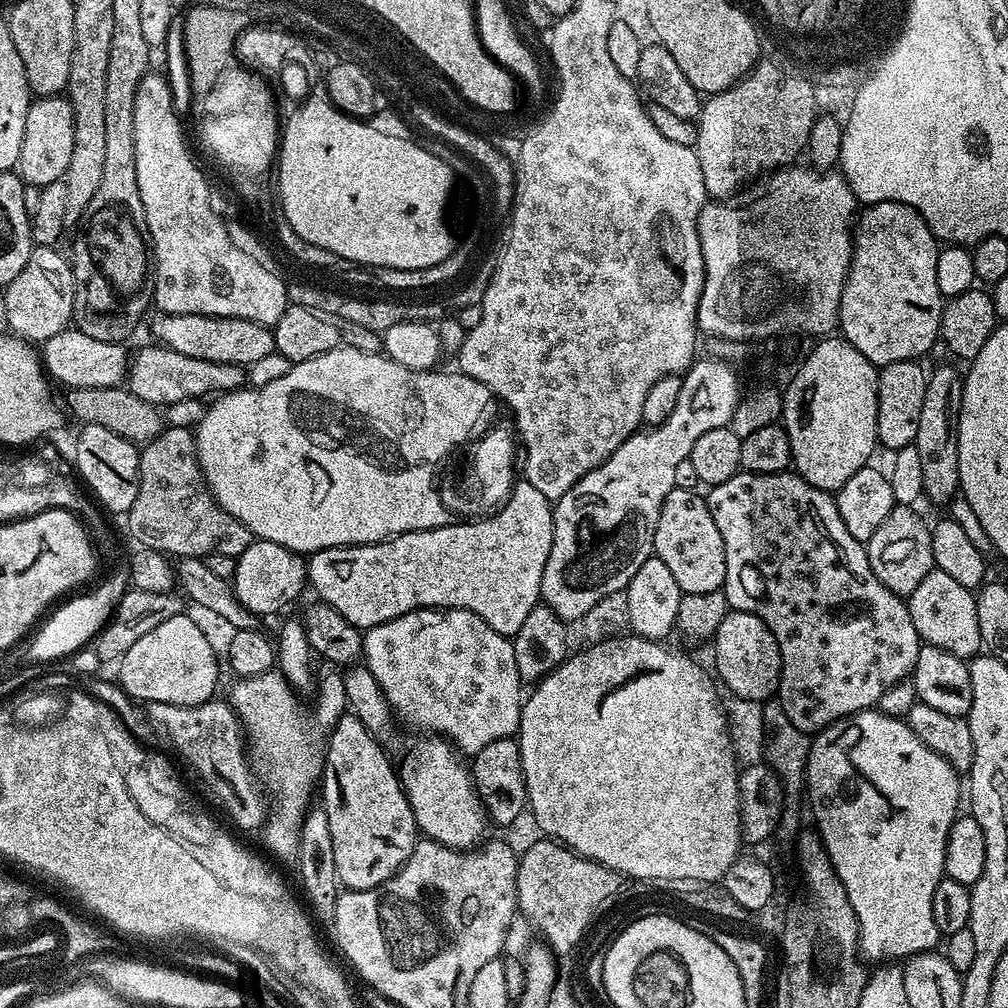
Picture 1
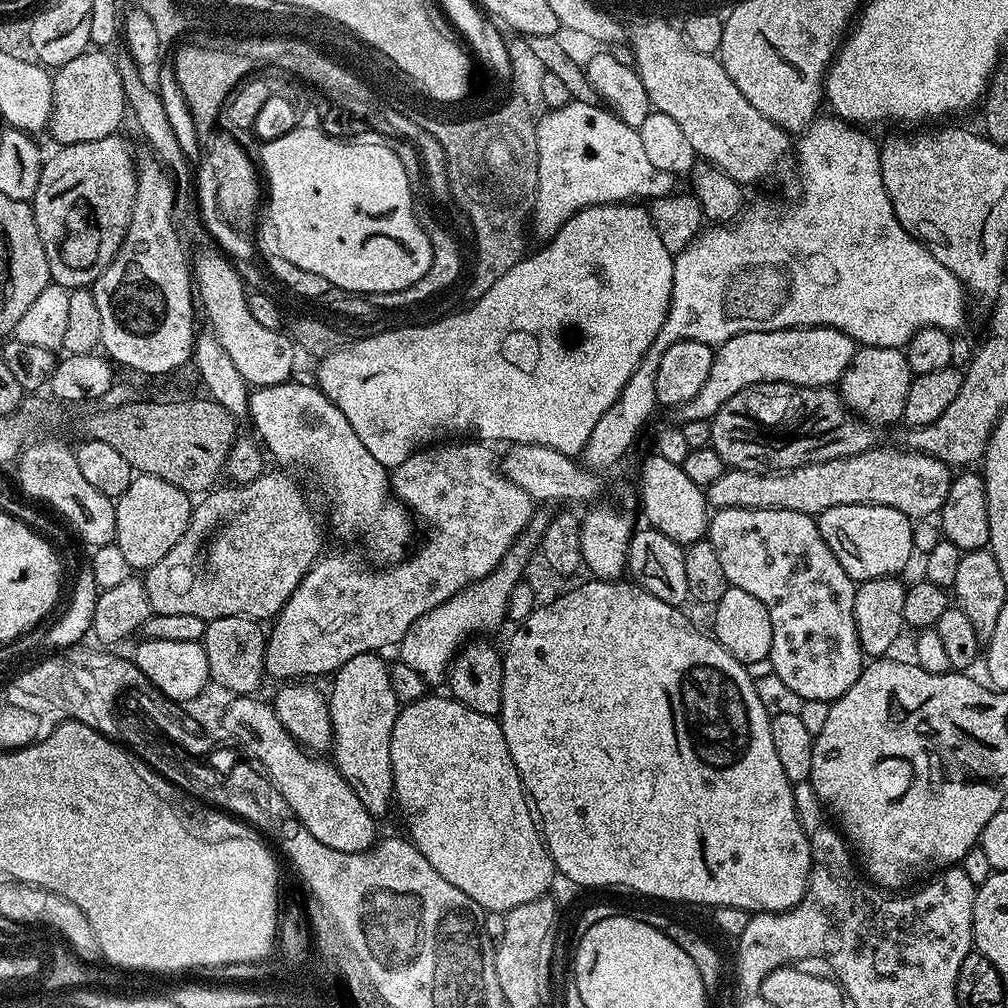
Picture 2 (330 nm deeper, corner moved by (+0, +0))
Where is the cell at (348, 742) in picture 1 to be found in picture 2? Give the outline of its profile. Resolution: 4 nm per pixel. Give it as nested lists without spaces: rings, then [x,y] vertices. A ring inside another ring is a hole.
[[[375,652],[354,654],[331,677],[332,693],[326,696],[332,723],[331,759],[350,790],[358,794],[358,802],[377,818],[383,818],[394,804],[390,734],[402,707],[394,694],[389,661],[382,657]]]

